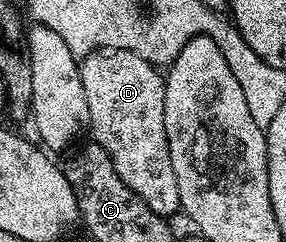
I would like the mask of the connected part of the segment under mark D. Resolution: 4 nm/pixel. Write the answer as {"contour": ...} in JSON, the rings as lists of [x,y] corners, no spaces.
{"contour":[[[130,49],[89,53],[81,58],[80,68],[84,83],[84,99],[88,99],[89,132],[93,140],[111,156],[116,173],[156,213],[170,219],[181,210],[180,187],[176,187],[176,175],[172,172],[172,159],[168,155],[168,139],[164,131],[164,91],[166,82],[163,74],[149,61],[140,59]]]}

